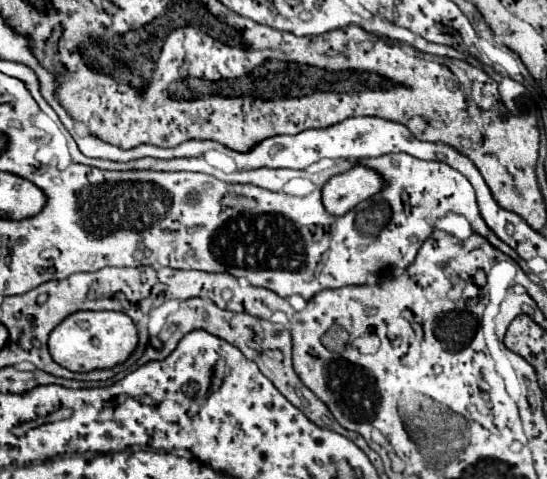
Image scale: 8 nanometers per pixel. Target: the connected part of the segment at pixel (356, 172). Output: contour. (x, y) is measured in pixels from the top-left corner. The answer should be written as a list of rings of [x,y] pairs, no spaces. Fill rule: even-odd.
[[[355,164],[355,168],[333,176],[323,186],[323,206],[329,214],[343,216],[359,202],[381,192],[381,188],[385,188],[385,178],[377,170]]]

